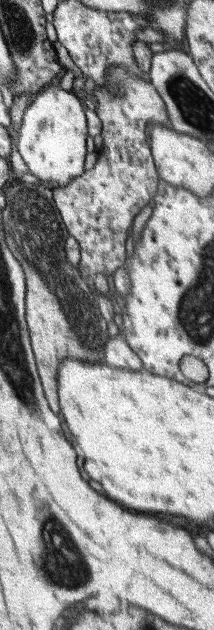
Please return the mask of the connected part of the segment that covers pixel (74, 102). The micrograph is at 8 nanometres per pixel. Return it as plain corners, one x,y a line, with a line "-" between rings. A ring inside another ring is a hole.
57,82
33,95
23,115
19,130
17,151
30,173
54,186
65,187
71,180
83,175
87,155
86,103
79,101
72,91
65,91

